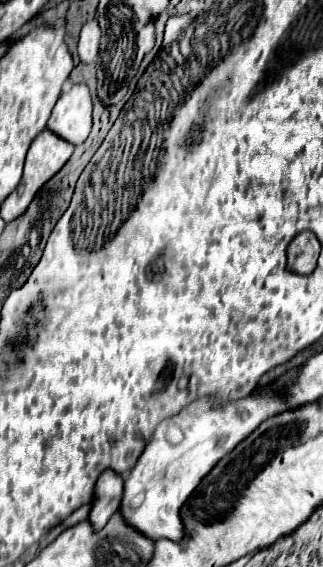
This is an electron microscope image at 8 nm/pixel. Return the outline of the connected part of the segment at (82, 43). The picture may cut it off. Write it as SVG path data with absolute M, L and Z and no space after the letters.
M93 18L93 20L87 20L83 30L81 30L81 36L79 36L79 56L85 64L97 60L99 56L99 46L101 46L101 28L99 28L99 22Z

